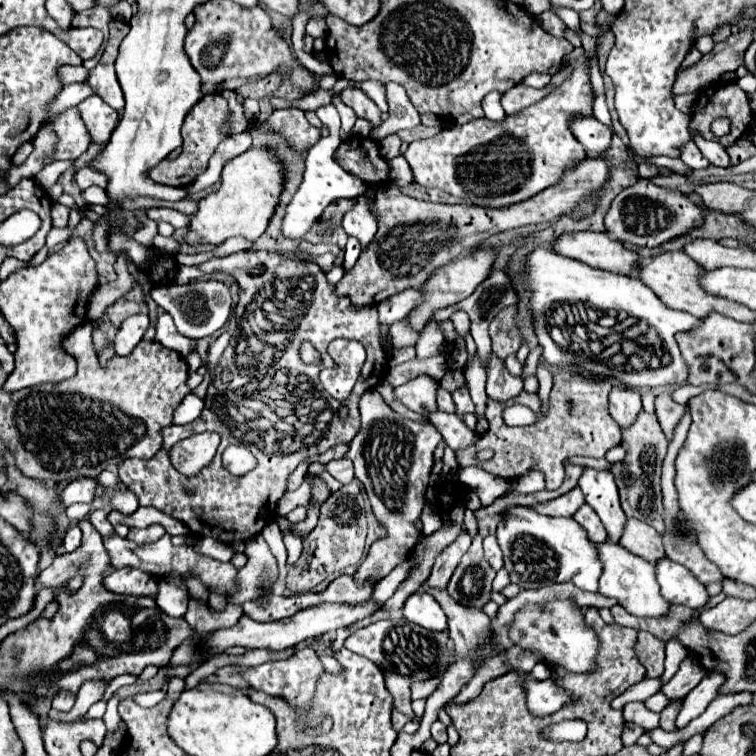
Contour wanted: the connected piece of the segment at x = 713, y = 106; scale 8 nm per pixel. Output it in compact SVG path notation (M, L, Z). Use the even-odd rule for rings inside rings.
M713 83L703 89L697 99L697 113L691 117L691 127L703 137L713 139L711 123L719 117L729 117L731 121L731 131L721 137L721 143L727 147L749 131L753 113L749 109L747 95L737 87L737 83Z

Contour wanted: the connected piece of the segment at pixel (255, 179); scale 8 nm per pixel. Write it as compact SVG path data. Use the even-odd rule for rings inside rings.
M251 147L249 151L233 157L223 167L223 183L217 191L205 195L199 201L197 213L185 233L187 245L221 245L233 235L241 235L247 241L255 241L267 229L273 209L283 189L283 173L279 159L267 153L263 147Z

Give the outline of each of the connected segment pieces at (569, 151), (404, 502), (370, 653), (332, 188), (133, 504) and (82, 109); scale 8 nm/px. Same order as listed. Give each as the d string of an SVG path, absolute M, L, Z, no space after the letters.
M587 61L585 65L575 67L571 79L567 79L557 91L553 91L541 103L535 103L521 113L509 115L499 123L481 117L465 125L455 125L453 129L443 129L433 137L410 143L403 157L409 161L415 181L427 189L447 191L473 205L509 207L517 201L525 201L537 195L541 189L549 185L555 185L561 179L563 169L575 165L581 157L587 155L587 151L581 149L581 143L569 133L567 121L569 121L569 113L591 115L591 99L593 99L593 89L589 81L589 61Z
M359 403L361 431L353 437L349 451L345 453L345 457L349 457L355 465L355 477L363 483L377 521L387 529L387 535L371 545L367 557L353 573L353 579L359 587L365 583L375 583L391 573L411 555L413 547L421 539L421 531L415 527L415 521L421 519L425 505L425 489L433 467L433 451L443 439L429 421L415 423L397 417L397 413L393 413L389 407L381 405L379 409L381 411L367 411L367 405Z
M405 619L377 621L369 627L363 627L345 639L345 647L357 655L367 657L369 661L381 667L385 675L385 685L393 695L395 707L401 713L405 713L411 721L417 721L411 707L411 685L415 681L427 681L433 677L441 679L451 667L451 659L453 659L453 645L447 631L433 633Z
M323 105L323 107L319 107L315 113L317 113L317 117L321 119L321 123L327 127L329 135L323 137L323 139L319 139L317 145L309 151L309 155L307 155L307 159L305 159L303 181L301 181L297 193L293 195L291 203L289 203L287 209L285 209L285 217L283 217L283 223L281 223L281 231L283 231L283 237L285 237L285 239L293 239L293 241L303 239L303 237L311 231L311 227L319 221L323 209L325 209L329 203L333 203L335 199L341 199L341 197L357 197L359 193L365 193L365 189L367 189L367 185L365 185L361 179L357 179L357 177L349 175L347 171L343 171L343 169L335 163L335 159L333 159L333 153L335 153L335 149L337 149L339 143L341 143L341 137L339 137L341 121L339 121L337 109L335 109L333 105Z
M125 487L123 489L117 489L117 491L111 491L109 493L109 501L113 503L113 509L121 511L123 515L131 515L139 507L137 499Z
M91 95L85 101L77 105L81 119L87 125L87 131L91 133L91 141L105 145L113 133L113 129L119 123L119 115L115 109L111 109L101 97Z

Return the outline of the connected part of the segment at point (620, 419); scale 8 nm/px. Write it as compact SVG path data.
M613 387L609 395L609 413L617 421L621 429L627 429L633 425L637 415L643 411L641 397L637 391L627 387Z

